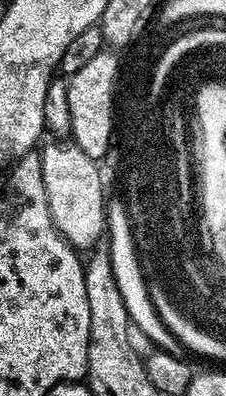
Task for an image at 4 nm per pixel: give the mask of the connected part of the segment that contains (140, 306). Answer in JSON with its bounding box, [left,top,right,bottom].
[105,203,181,355]

